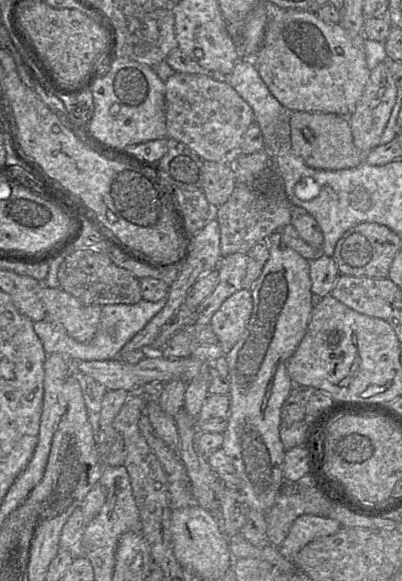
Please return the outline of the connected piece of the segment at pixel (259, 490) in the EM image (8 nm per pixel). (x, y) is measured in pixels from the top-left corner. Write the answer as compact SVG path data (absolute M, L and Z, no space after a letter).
M280 231L270 235L269 244L269 258L250 290L253 297L250 319L238 342L225 355L229 367L230 411L221 446L223 452L231 459L240 479L241 501L250 509L263 513L274 504L285 482L283 477L285 448L279 433L281 410L295 386L288 374L287 362L307 332L313 309L309 261L283 242Z

